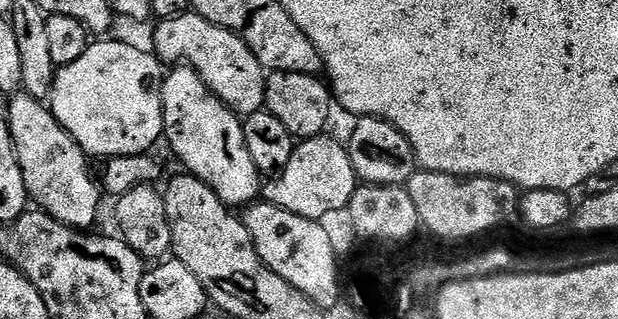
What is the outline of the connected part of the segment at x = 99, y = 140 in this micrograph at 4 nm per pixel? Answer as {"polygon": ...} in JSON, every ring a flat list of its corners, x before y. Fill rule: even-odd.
{"polygon":[[115,41,89,42,86,53,70,65,59,68,52,86,50,106,53,117,60,122,62,129,78,141,78,145,89,157,97,155,100,161,127,155,142,155,151,152,156,142,161,142,164,134,164,114,160,90,166,74,165,64,155,54,142,53,133,46]]}

